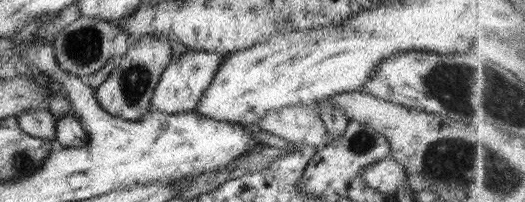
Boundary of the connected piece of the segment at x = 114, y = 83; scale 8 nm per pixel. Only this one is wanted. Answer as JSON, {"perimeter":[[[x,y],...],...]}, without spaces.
{"perimeter":[[[146,35],[140,40],[129,42],[128,50],[119,58],[114,70],[99,86],[94,87],[98,104],[111,115],[124,120],[139,121],[150,111],[150,99],[163,70],[175,57],[172,42],[165,37]]]}

